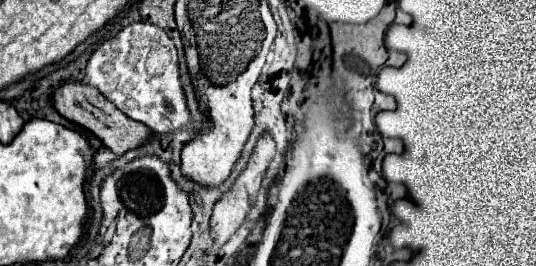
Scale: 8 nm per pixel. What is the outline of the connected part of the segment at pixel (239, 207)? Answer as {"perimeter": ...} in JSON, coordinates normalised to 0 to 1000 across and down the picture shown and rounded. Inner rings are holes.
{"perimeter":[[[489,500],[485,523],[478,530],[478,553],[474,553],[470,583],[466,583],[466,605],[459,613],[459,628],[451,635],[451,650],[444,658],[444,673],[437,680],[437,695],[429,703],[429,718],[422,718],[422,726],[403,756],[399,801],[396,801],[396,823],[392,823],[392,861],[396,861],[396,876],[399,876],[399,906],[403,906],[403,914],[418,921],[418,914],[444,868],[444,853],[451,846],[451,831],[455,831],[455,816],[463,808],[470,763],[478,756],[478,726],[481,726],[485,688],[489,688],[489,673],[493,673],[493,650],[496,650],[496,635],[500,635],[507,590],[511,590],[511,568],[515,568],[515,545],[511,545],[507,508],[504,508],[504,500]]]}

